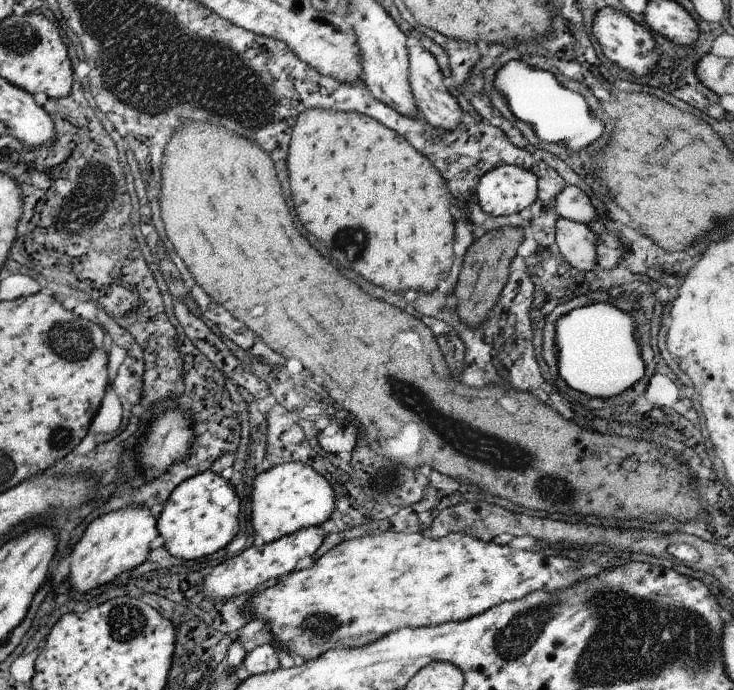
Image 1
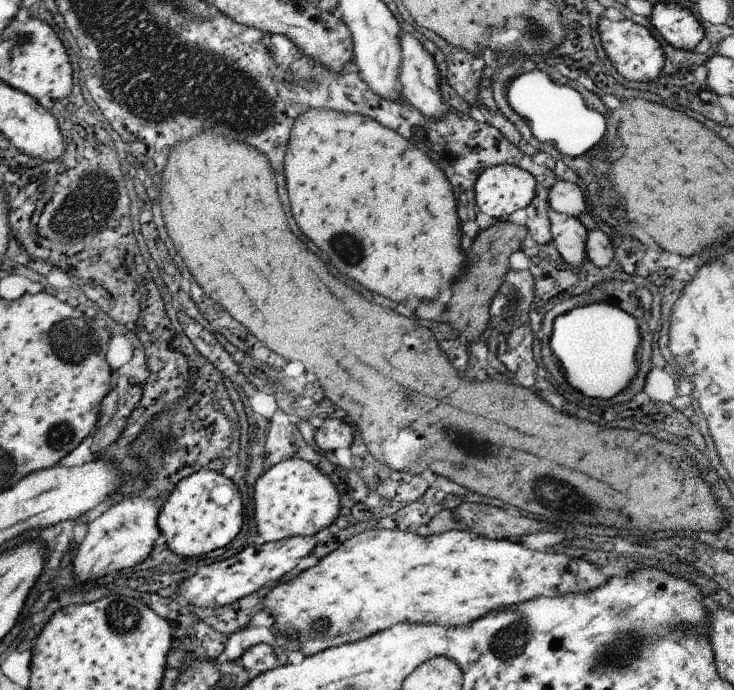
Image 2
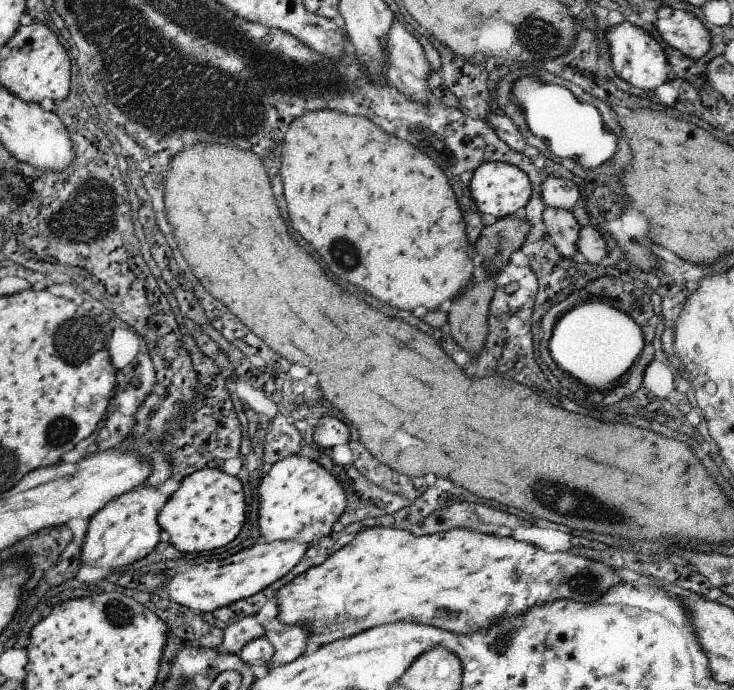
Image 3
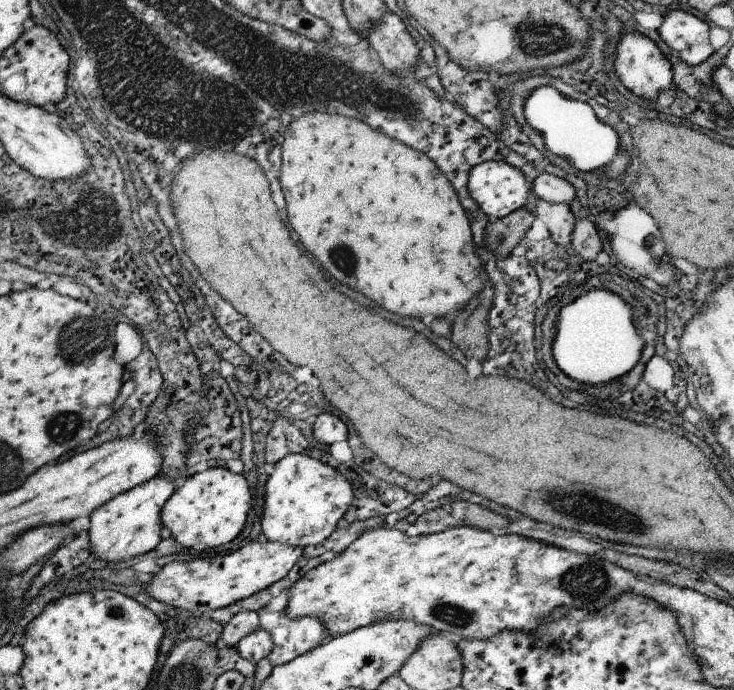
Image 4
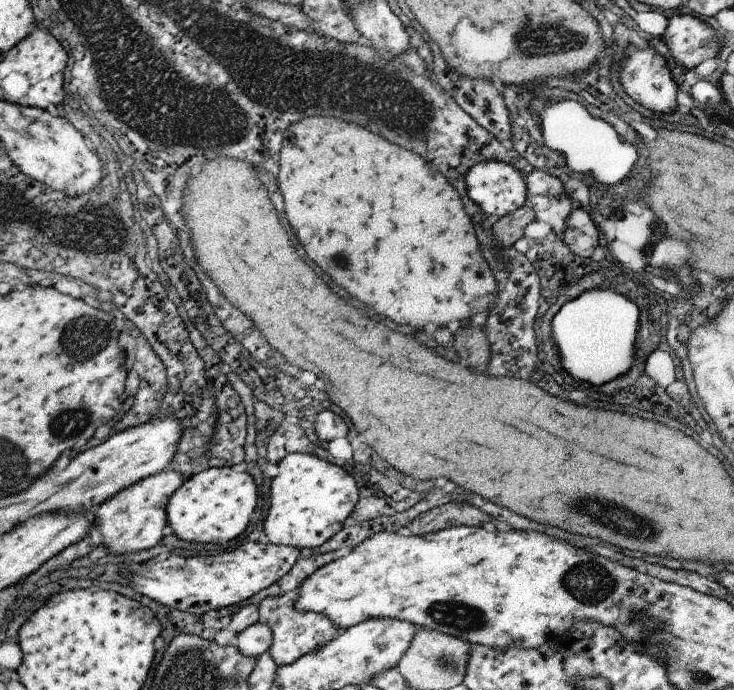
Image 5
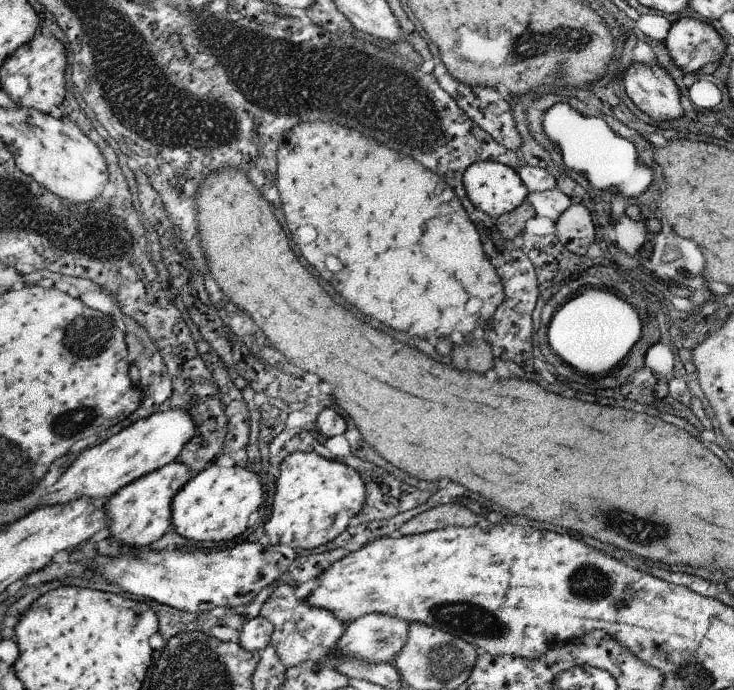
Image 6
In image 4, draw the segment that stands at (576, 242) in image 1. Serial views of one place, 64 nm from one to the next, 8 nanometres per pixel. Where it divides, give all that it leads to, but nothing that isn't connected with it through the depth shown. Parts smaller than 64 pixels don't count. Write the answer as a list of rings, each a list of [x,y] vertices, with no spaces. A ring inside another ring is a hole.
[[[537,200],[535,218],[539,218],[545,224],[545,228],[549,230],[549,238],[557,246],[569,250],[573,228],[575,228],[575,218],[567,204],[549,204],[545,200]]]

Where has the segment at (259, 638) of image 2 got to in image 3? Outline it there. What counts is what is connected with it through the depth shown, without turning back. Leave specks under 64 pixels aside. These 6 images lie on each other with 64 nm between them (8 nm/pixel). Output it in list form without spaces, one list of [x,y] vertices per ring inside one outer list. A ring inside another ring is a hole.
[[[249,614],[249,618],[239,620],[237,624],[229,626],[223,632],[223,642],[221,642],[221,648],[219,648],[221,656],[223,654],[239,656],[239,652],[243,650],[245,644],[249,644],[253,640],[259,640],[259,638],[265,638],[265,628],[255,622],[253,614]]]

